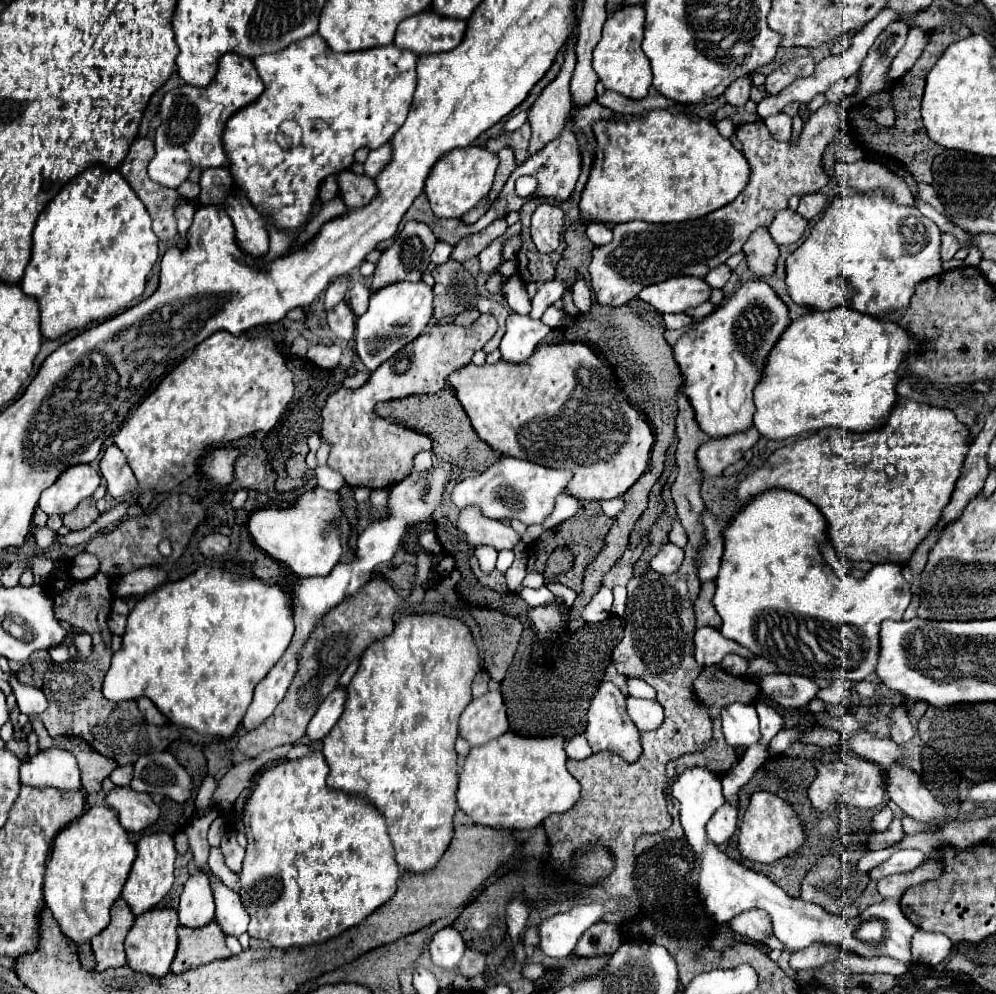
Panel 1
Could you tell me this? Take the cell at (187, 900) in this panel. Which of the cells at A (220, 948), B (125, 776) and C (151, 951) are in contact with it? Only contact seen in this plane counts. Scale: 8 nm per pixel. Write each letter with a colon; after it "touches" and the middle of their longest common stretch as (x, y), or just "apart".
A: touches (196, 928)
B: apart
C: touches (178, 918)

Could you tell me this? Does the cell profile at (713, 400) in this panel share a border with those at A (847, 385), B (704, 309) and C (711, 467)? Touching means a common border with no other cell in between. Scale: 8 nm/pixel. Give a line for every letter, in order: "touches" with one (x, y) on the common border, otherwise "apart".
A: touches (761, 373)
B: touches (706, 315)
C: touches (731, 434)

